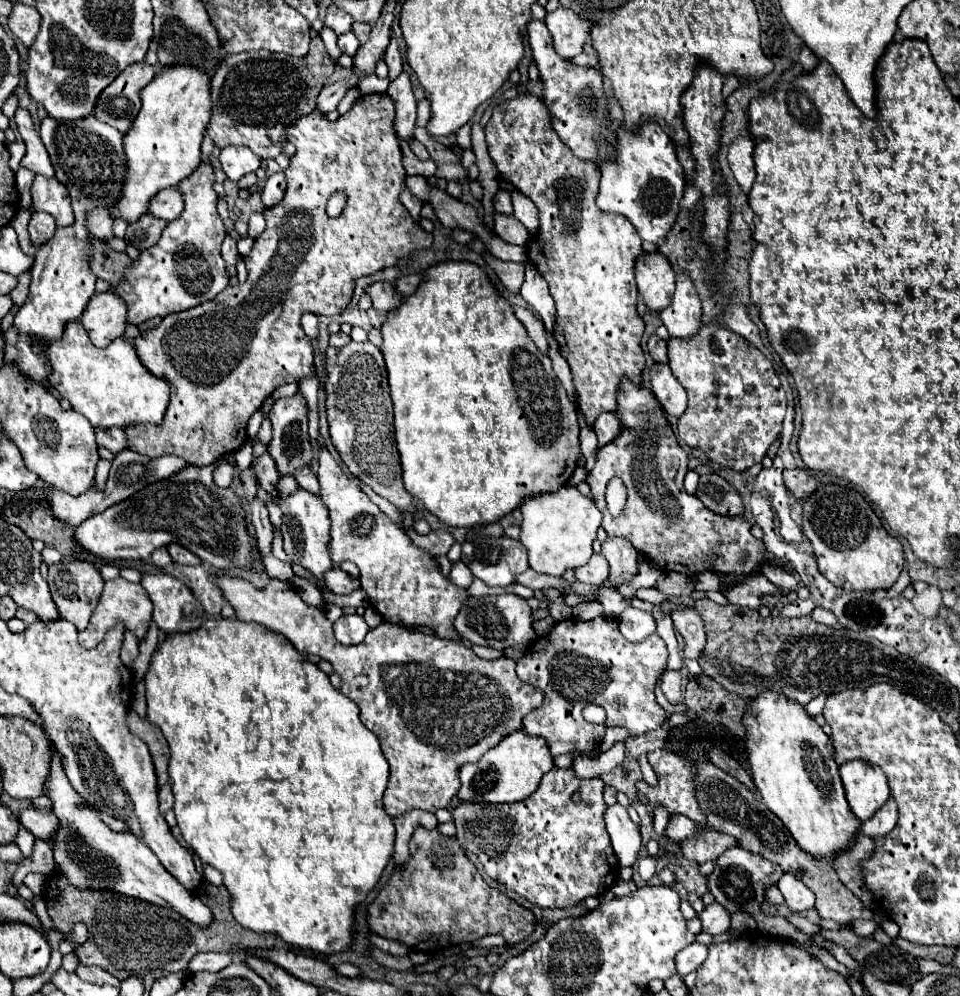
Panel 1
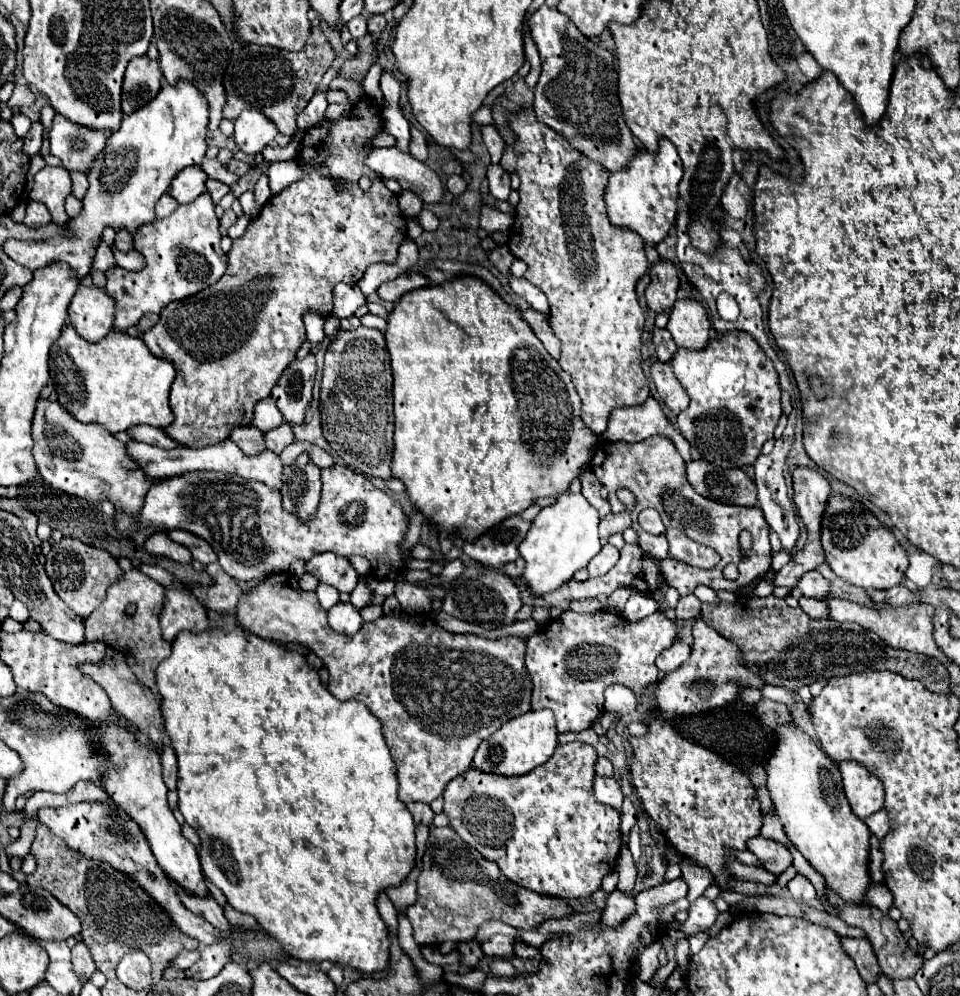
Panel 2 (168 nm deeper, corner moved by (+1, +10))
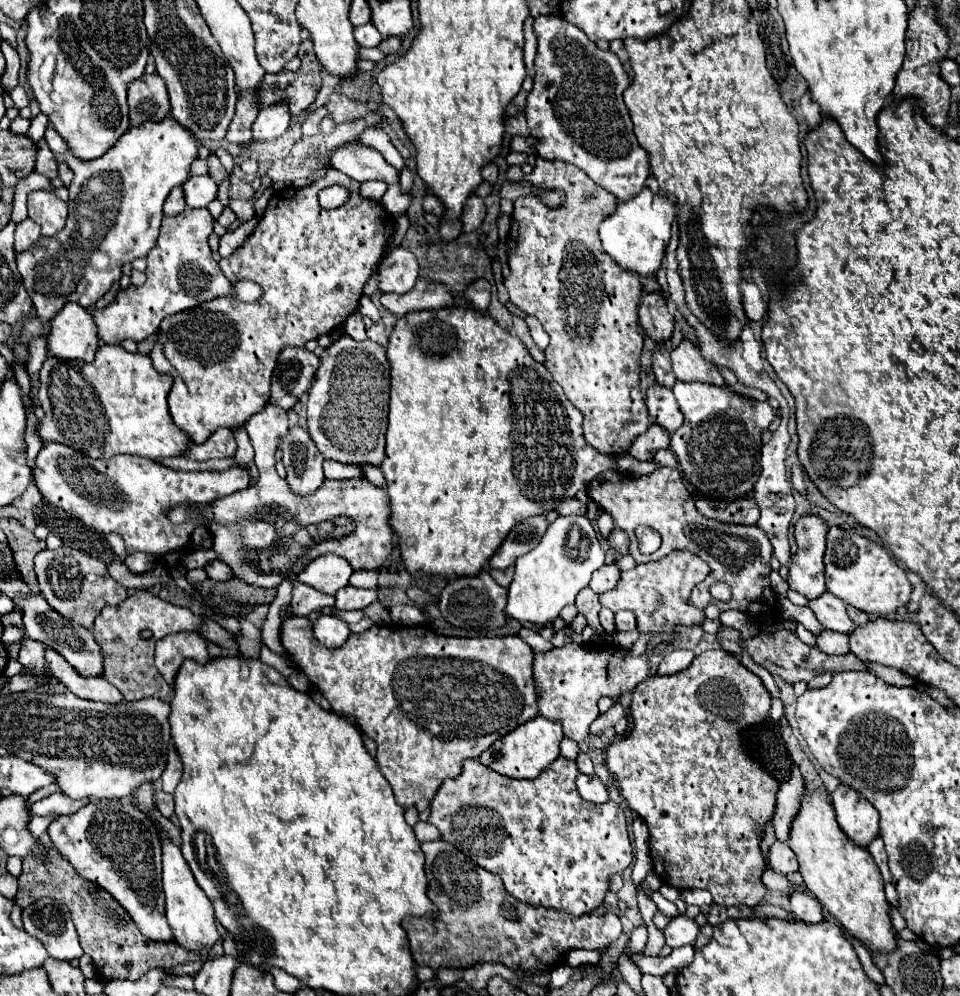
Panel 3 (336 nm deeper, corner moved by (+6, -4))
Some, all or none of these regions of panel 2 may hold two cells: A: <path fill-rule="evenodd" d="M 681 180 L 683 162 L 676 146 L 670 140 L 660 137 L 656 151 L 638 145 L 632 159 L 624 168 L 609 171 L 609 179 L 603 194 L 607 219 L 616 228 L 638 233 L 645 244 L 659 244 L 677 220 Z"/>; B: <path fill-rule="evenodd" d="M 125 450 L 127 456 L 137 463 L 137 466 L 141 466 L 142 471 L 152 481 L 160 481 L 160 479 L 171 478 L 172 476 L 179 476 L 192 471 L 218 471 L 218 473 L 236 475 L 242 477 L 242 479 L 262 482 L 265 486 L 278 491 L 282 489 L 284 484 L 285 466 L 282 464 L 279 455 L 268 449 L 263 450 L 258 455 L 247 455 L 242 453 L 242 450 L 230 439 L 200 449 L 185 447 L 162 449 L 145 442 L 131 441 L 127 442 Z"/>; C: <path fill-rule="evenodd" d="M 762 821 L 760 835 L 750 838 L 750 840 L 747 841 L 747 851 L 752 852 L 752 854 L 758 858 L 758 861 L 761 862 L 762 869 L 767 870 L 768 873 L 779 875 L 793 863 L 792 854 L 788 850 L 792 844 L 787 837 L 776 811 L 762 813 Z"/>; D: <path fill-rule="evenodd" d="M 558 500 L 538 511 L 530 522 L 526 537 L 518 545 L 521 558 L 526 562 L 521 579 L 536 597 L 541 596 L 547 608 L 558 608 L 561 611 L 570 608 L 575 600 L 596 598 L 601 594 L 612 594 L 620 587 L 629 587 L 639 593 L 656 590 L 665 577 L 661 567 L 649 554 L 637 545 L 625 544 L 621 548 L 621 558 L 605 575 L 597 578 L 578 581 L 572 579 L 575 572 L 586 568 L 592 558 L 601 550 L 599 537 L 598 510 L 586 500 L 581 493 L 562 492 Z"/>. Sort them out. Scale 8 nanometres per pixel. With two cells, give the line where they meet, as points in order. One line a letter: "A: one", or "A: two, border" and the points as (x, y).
A: one
B: one
C: two, border (759, 835), (781, 842), (788, 848)
D: two, border (571, 579), (555, 589), (539, 595)

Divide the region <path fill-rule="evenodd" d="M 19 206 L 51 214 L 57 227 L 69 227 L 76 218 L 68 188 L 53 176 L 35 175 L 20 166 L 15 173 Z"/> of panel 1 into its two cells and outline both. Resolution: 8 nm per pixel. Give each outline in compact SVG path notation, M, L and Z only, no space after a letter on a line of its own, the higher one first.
M20 166L15 173L16 187L19 191L19 206L32 210L31 187L36 175L33 171Z
M36 175L31 187L32 211L51 214L57 227L69 227L76 218L68 188L53 176Z

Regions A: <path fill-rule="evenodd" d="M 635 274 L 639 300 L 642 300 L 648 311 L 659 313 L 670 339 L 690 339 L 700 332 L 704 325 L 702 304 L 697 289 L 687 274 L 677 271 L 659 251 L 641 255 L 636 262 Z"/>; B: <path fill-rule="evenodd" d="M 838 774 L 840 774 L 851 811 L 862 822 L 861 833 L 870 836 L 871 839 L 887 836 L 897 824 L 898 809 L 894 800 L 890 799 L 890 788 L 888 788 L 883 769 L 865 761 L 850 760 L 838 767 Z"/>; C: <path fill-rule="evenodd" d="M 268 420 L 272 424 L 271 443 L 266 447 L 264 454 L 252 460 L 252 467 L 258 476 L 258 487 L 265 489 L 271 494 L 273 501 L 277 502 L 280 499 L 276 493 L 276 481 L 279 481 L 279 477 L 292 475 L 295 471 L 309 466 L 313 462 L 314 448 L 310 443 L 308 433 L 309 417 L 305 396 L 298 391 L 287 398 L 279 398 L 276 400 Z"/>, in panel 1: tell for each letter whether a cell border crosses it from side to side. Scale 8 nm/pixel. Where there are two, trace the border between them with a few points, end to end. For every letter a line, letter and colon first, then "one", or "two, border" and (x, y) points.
A: two, border (677, 271), (675, 273), (675, 289), (671, 296), (671, 301), (659, 313)
B: two, border (889, 798), (869, 819), (862, 822)
C: two, border (267, 450), (275, 462), (275, 467), (280, 475)

